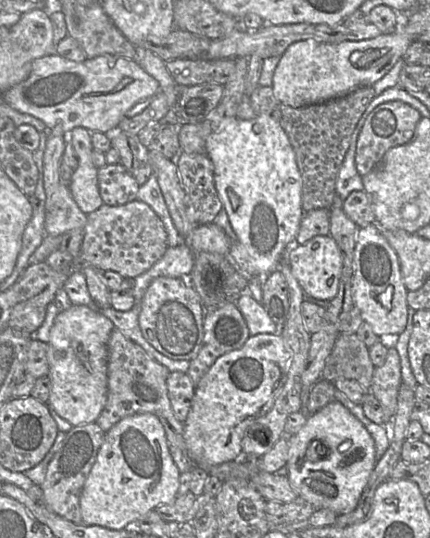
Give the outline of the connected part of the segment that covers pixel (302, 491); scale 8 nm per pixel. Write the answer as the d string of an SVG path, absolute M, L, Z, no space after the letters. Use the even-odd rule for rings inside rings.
M332 401L316 413L308 414L306 423L291 436L287 477L298 496L316 509L327 508L337 515L343 515L357 507L376 463L375 442L368 430L343 404Z

